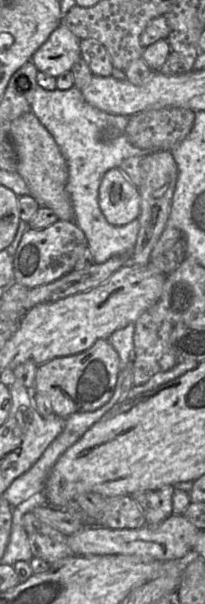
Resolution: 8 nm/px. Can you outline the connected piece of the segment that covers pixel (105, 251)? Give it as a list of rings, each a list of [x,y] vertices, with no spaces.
[[[37,86],[32,102],[32,112],[51,133],[60,148],[68,167],[66,190],[74,209],[74,222],[85,233],[88,248],[95,264],[113,256],[131,254],[139,233],[139,219],[123,226],[111,225],[99,207],[99,187],[105,173],[119,168],[128,158],[142,156],[132,151],[133,144],[126,136],[128,117],[101,111],[90,105],[75,86],[68,90],[46,90]]]

